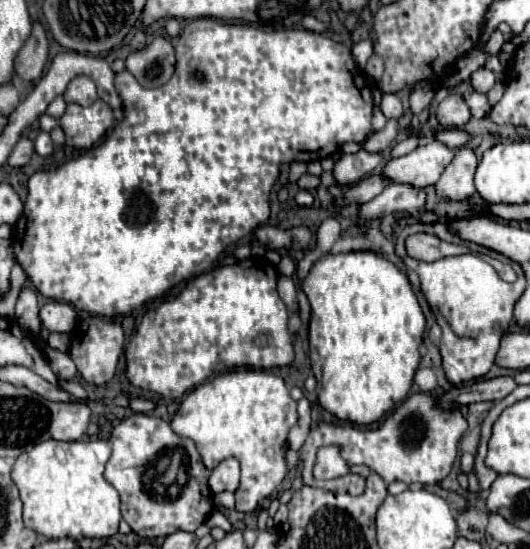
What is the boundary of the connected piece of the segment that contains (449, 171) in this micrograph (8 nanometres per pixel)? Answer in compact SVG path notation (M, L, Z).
M461 147L455 151L451 163L435 183L437 193L451 201L465 201L475 193L473 175L477 169L477 157L471 149Z

